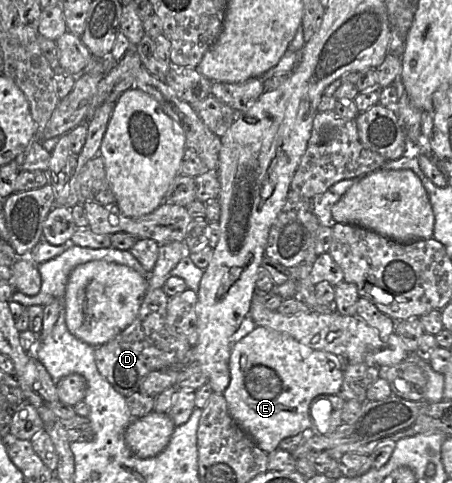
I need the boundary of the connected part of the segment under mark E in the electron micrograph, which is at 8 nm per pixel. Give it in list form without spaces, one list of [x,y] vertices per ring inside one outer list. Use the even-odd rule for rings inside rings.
[[[256,326],[244,337],[234,342],[229,360],[230,382],[223,392],[229,413],[238,425],[267,454],[290,436],[310,432],[310,407],[318,398],[338,395],[344,377],[345,362],[337,355],[315,350],[299,343],[286,333]]]

